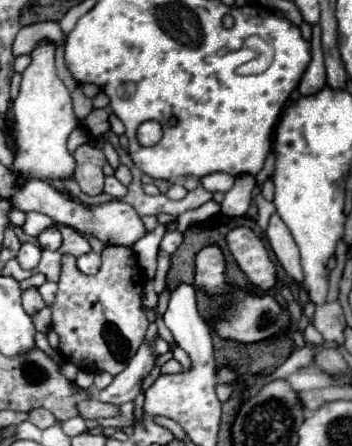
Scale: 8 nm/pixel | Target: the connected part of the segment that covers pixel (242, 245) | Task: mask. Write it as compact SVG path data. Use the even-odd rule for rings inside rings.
M240 226L226 234L226 244L238 268L254 286L266 292L276 286L276 266L270 260L260 236L256 236L250 228Z

